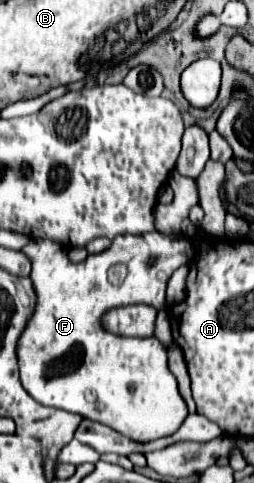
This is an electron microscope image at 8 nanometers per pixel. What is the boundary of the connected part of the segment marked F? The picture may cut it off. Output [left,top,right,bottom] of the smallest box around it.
[18,231,194,441]

